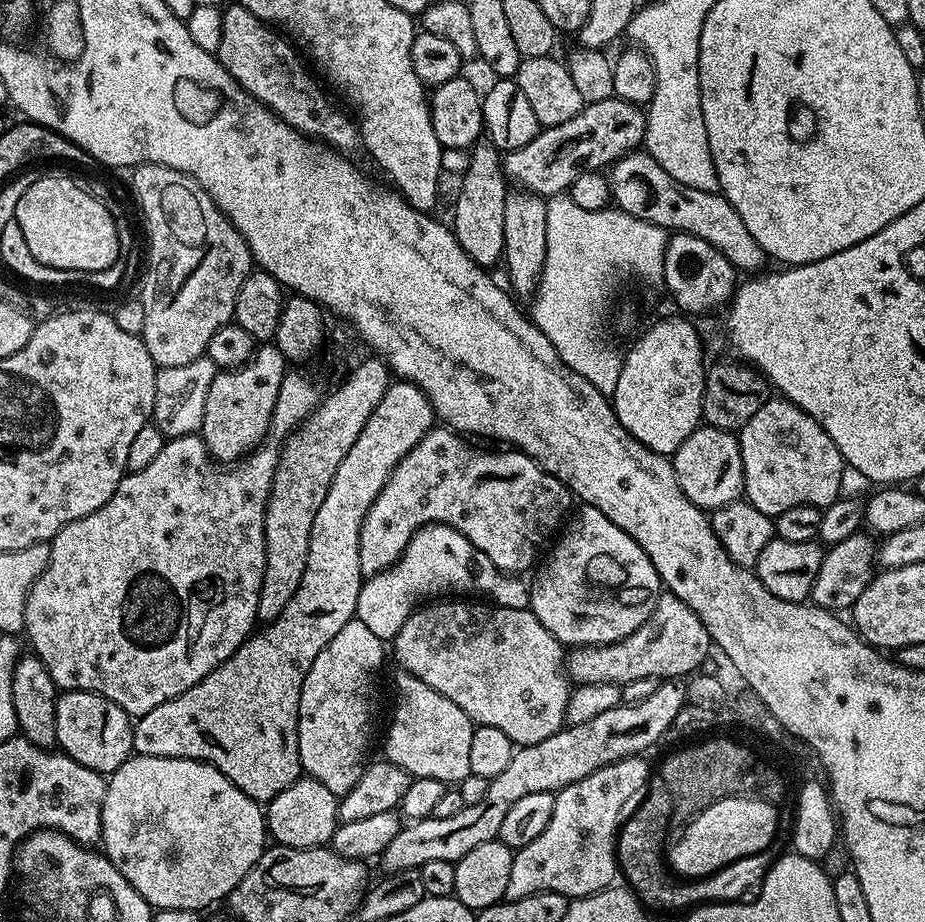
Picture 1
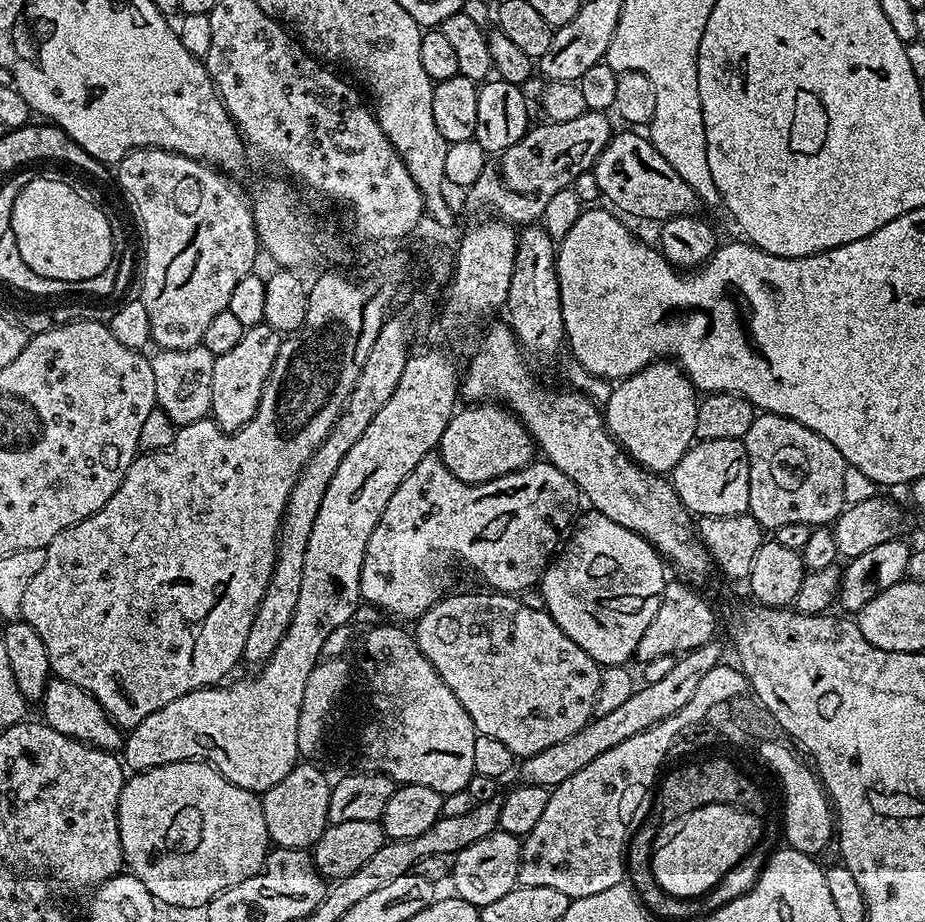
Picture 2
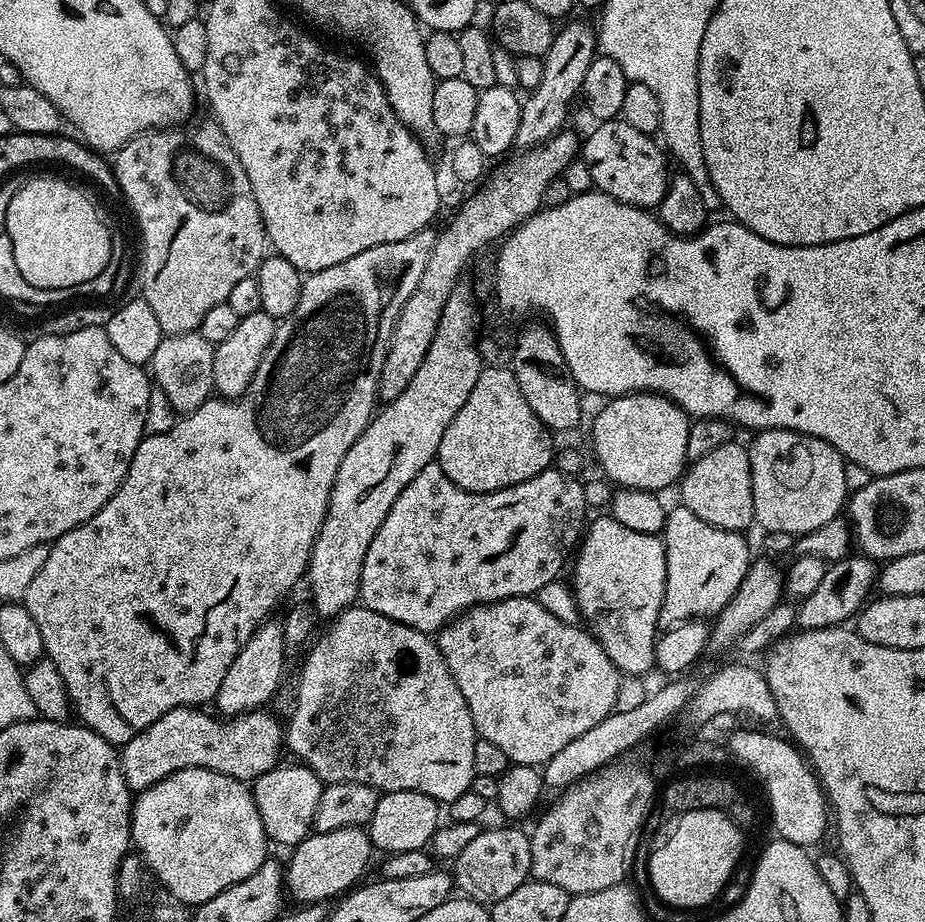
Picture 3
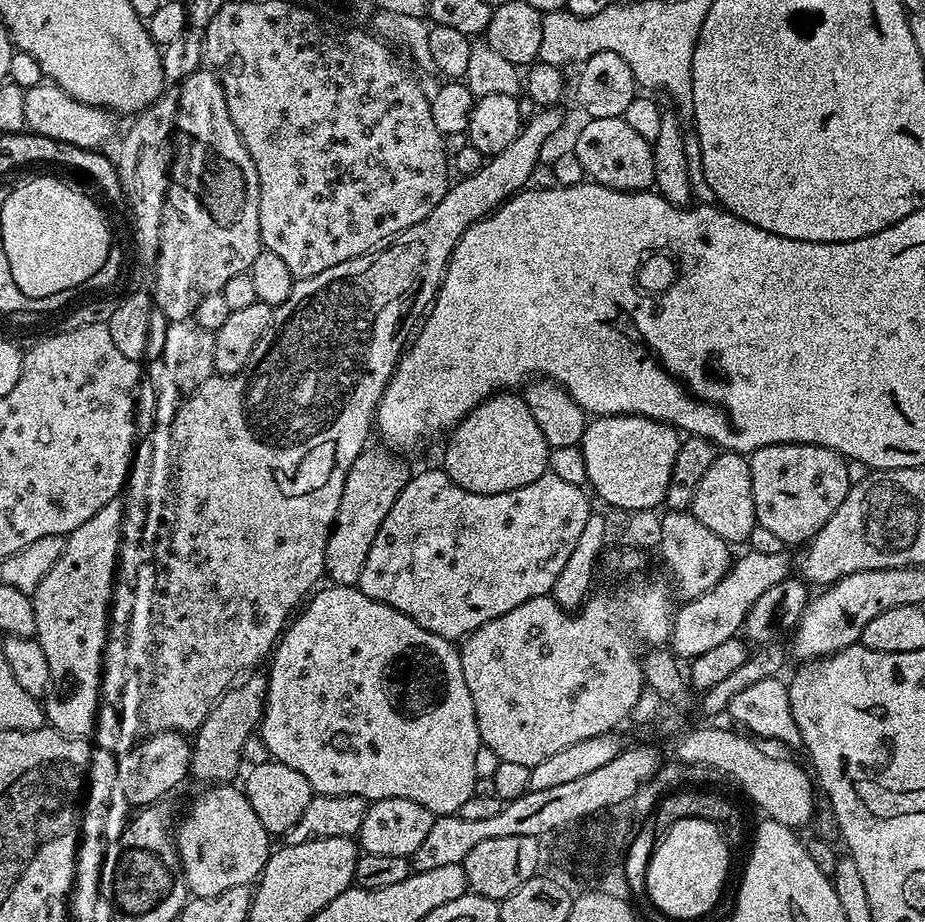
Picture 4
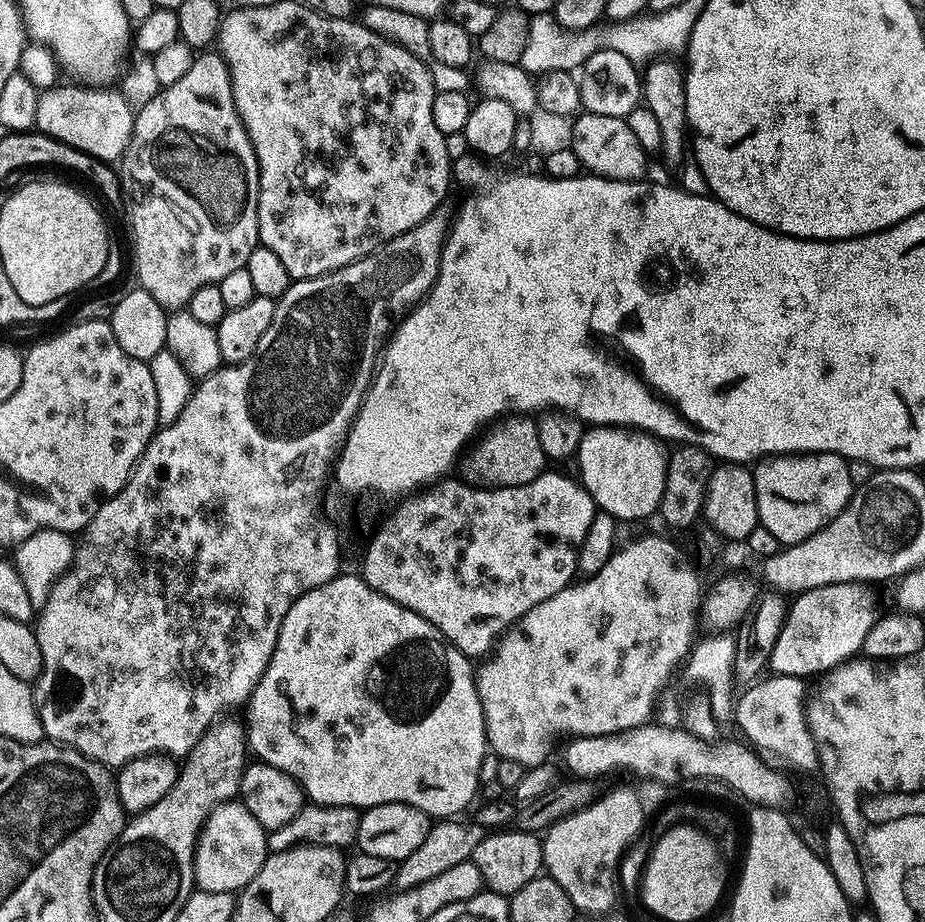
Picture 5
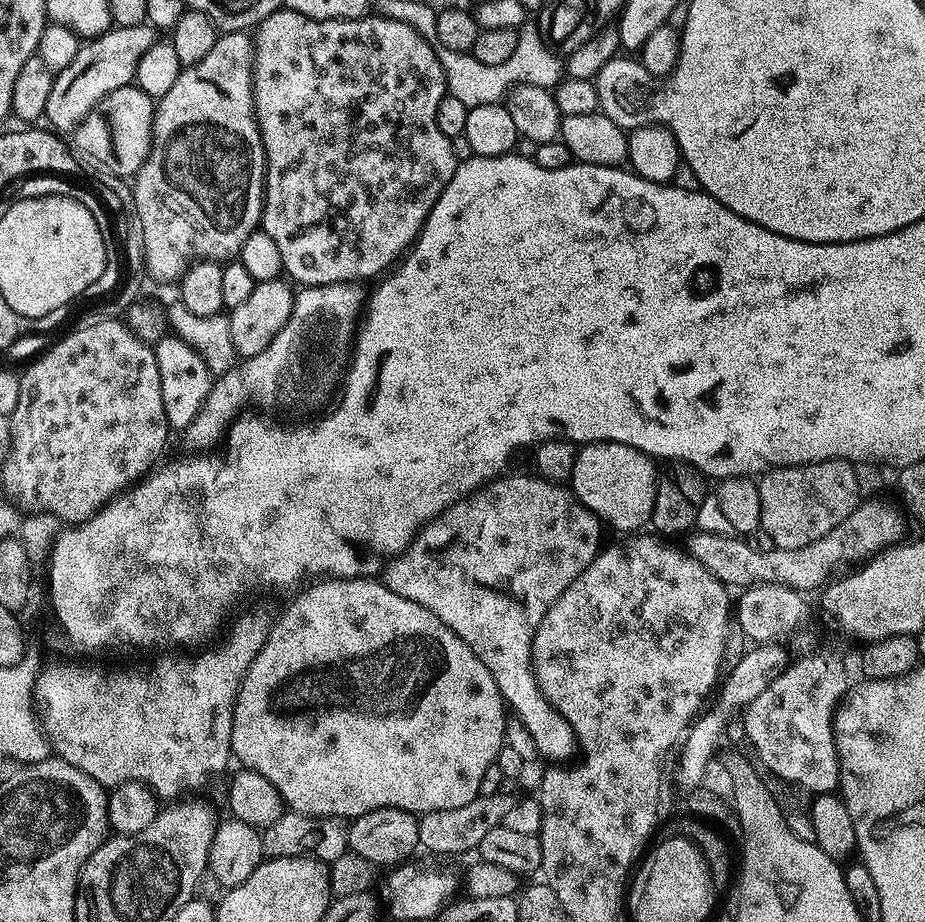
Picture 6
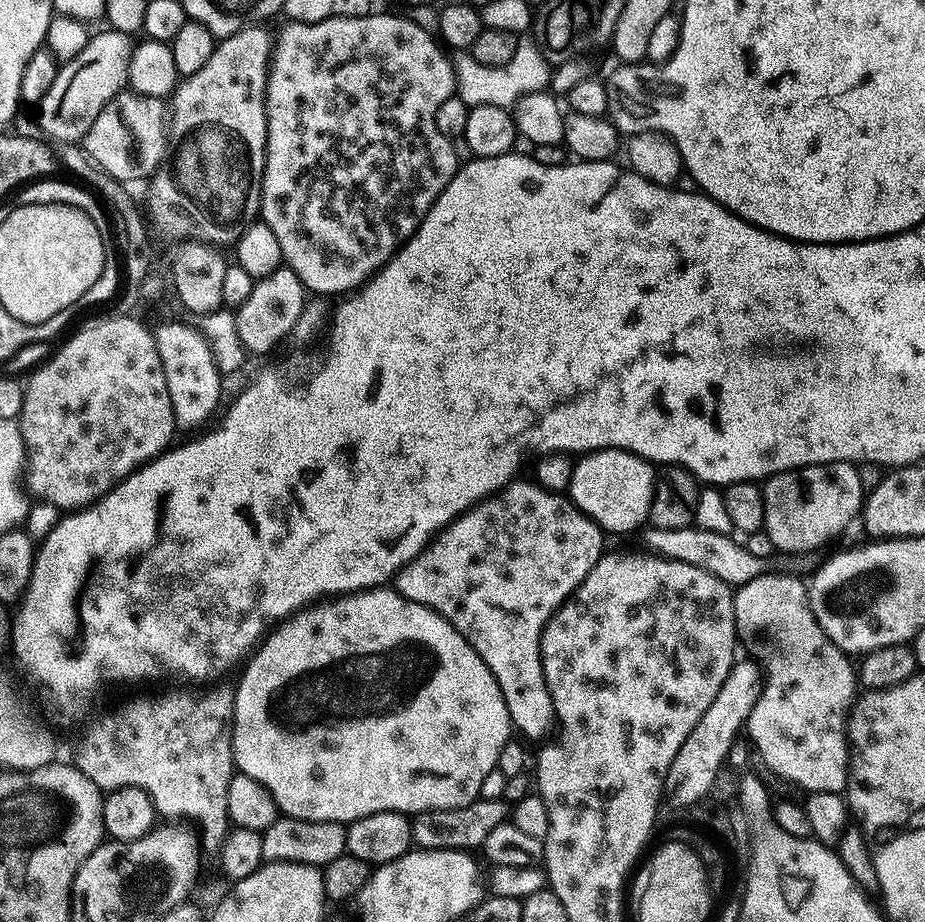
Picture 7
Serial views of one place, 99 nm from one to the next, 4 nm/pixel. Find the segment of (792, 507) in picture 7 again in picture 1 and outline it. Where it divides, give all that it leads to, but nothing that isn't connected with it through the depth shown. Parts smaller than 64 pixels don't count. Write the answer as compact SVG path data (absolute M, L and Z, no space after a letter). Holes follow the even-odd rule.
M769 398L746 422L746 426L738 433L740 449L742 450L742 470L744 471L743 495L748 503L753 504L762 514L775 517L782 514L782 510L790 510L792 506L814 506L826 509L834 501L841 499L842 470L844 469L844 455L834 446L830 434L822 430L810 414L806 414L794 402L783 398Z

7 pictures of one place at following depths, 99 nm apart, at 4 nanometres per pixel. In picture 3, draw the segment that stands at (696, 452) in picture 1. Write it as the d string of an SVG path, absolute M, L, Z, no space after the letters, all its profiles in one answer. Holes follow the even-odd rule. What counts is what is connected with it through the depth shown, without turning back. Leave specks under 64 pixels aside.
M743 443L723 444L718 446L718 450L710 450L710 454L691 461L679 481L679 488L682 504L710 526L735 532L744 532L748 527L753 527L756 515L752 471L748 449Z

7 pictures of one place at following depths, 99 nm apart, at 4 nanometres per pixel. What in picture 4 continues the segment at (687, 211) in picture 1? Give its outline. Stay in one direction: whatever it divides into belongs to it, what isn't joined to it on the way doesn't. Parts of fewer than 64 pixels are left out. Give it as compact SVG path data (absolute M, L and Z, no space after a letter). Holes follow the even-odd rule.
M623 116L612 118L585 119L580 133L576 136L574 151L578 162L582 162L582 170L589 181L601 184L607 188L617 188L620 192L642 192L654 185L654 154L651 143L632 129L624 121Z

